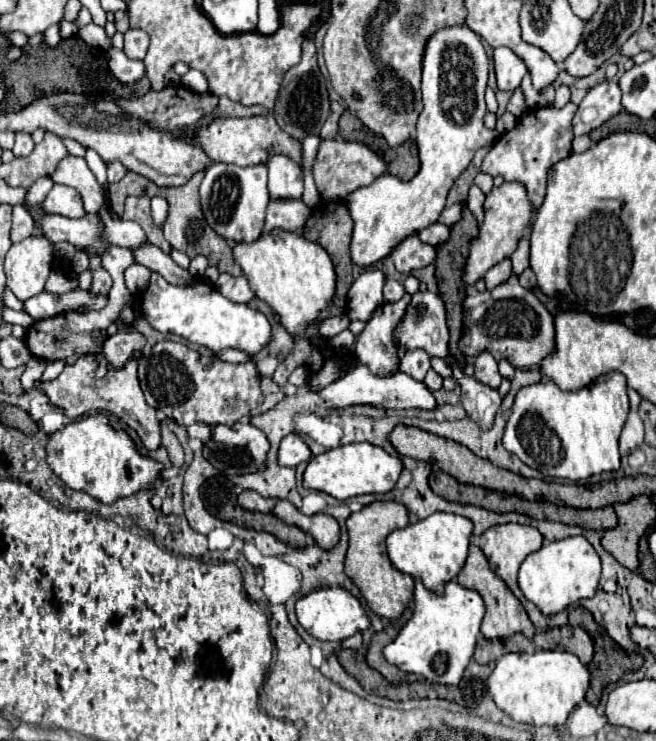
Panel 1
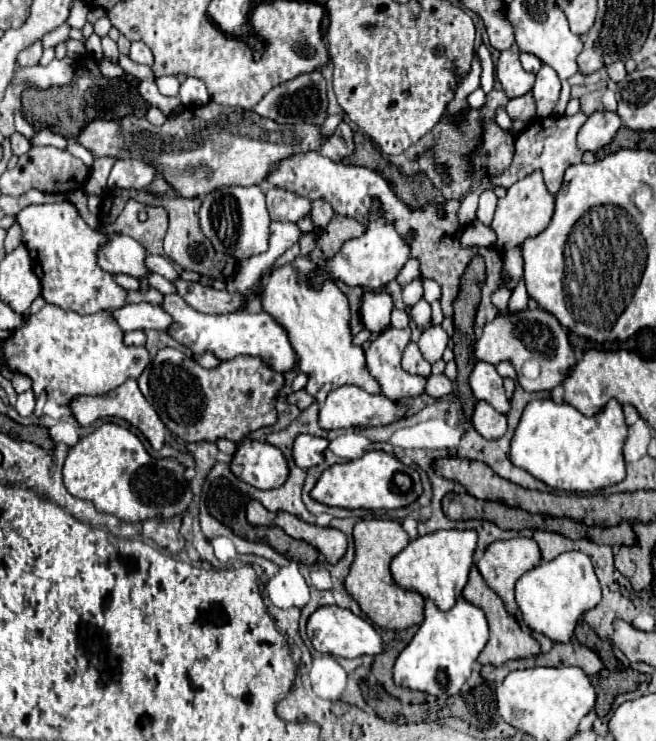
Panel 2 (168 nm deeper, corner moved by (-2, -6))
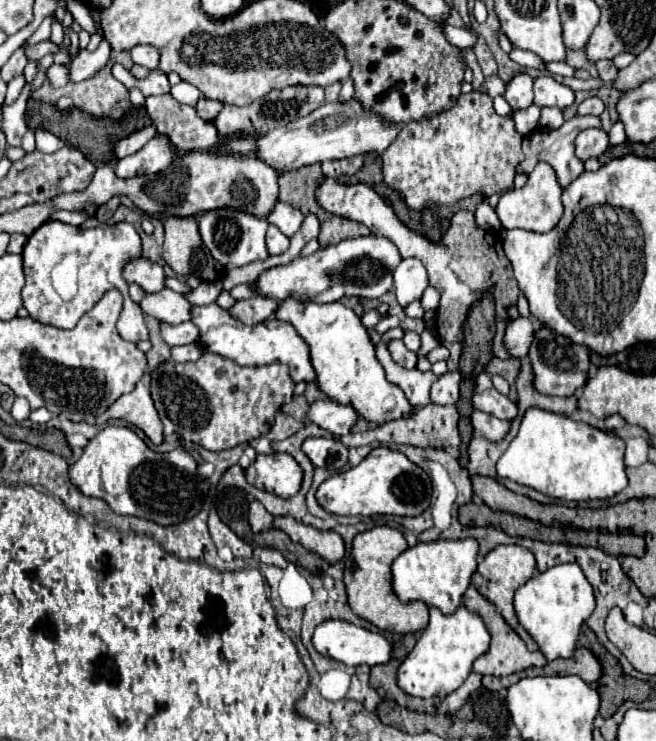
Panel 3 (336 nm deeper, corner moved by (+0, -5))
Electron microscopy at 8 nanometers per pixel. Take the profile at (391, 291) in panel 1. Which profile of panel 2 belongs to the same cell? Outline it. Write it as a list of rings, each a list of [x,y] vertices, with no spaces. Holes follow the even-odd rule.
[[[398,307],[392,309],[392,327],[398,327],[398,329],[408,327],[408,321],[410,321],[410,317],[404,309],[398,309]]]

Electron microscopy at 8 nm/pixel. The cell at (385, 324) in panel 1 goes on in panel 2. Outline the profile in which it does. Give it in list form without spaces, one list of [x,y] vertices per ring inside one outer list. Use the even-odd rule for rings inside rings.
[[[390,325],[370,343],[366,351],[368,371],[388,399],[416,397],[426,385],[424,377],[410,375],[400,365],[406,343],[410,343],[410,327],[396,329]]]

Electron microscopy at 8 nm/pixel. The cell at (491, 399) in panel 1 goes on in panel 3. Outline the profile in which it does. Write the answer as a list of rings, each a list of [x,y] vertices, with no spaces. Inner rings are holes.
[[[480,410],[472,412],[472,426],[480,436],[484,436],[492,442],[500,442],[510,430],[510,422],[494,418],[492,414],[486,414],[486,412],[480,412]]]

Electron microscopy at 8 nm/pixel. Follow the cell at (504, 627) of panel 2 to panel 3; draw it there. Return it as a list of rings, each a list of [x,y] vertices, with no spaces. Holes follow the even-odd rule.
[[[470,586],[470,588],[466,590],[466,594],[464,594],[464,606],[466,606],[470,612],[478,614],[478,616],[484,620],[484,624],[486,624],[490,636],[492,636],[490,650],[474,662],[474,672],[478,672],[478,674],[482,674],[482,676],[486,676],[486,674],[490,674],[490,676],[508,676],[508,674],[526,670],[526,668],[530,668],[530,666],[544,666],[544,664],[546,664],[546,658],[544,658],[540,652],[530,652],[530,650],[526,648],[526,644],[520,640],[520,636],[518,636],[518,634],[504,622],[504,618],[498,614],[498,610],[494,608],[494,604],[490,604],[484,596],[480,596],[474,586]]]

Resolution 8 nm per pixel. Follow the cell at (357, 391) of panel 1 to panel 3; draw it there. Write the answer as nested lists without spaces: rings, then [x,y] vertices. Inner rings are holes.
[[[316,400],[308,406],[308,420],[316,426],[330,430],[336,436],[344,436],[350,432],[352,424],[358,420],[358,414],[352,406],[342,406],[334,400]]]

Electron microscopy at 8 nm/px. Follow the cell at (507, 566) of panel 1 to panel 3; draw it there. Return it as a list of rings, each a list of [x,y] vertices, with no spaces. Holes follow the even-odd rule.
[[[498,546],[494,548],[478,566],[478,570],[474,572],[472,576],[472,586],[486,598],[490,600],[496,610],[502,614],[502,618],[508,622],[508,626],[512,626],[512,630],[516,630],[516,634],[524,640],[524,644],[528,646],[528,650],[536,652],[538,650],[538,644],[530,638],[530,634],[518,624],[518,618],[516,618],[516,612],[514,612],[514,606],[512,606],[512,596],[514,592],[524,584],[528,582],[528,578],[534,576],[534,570],[536,570],[536,558],[530,550],[522,548],[522,546]]]

